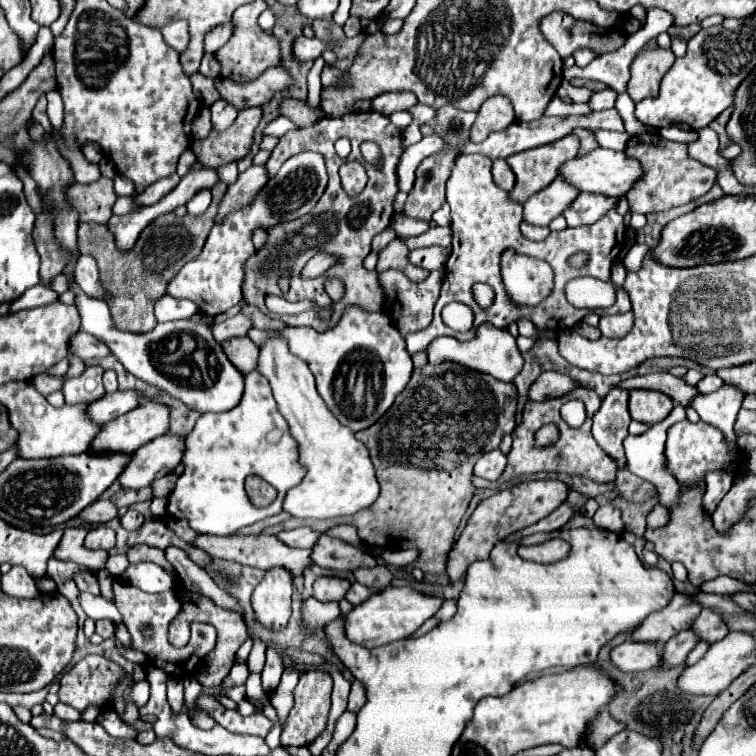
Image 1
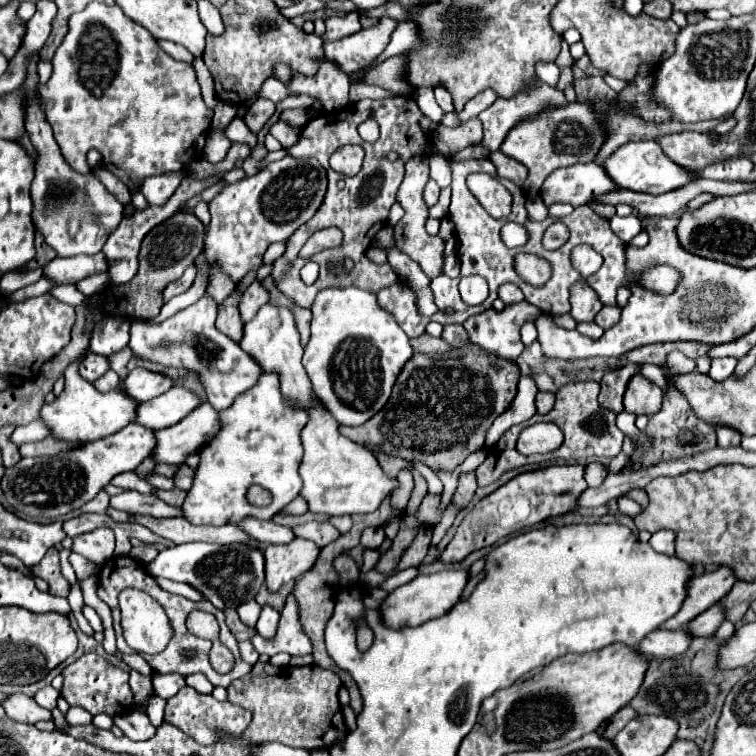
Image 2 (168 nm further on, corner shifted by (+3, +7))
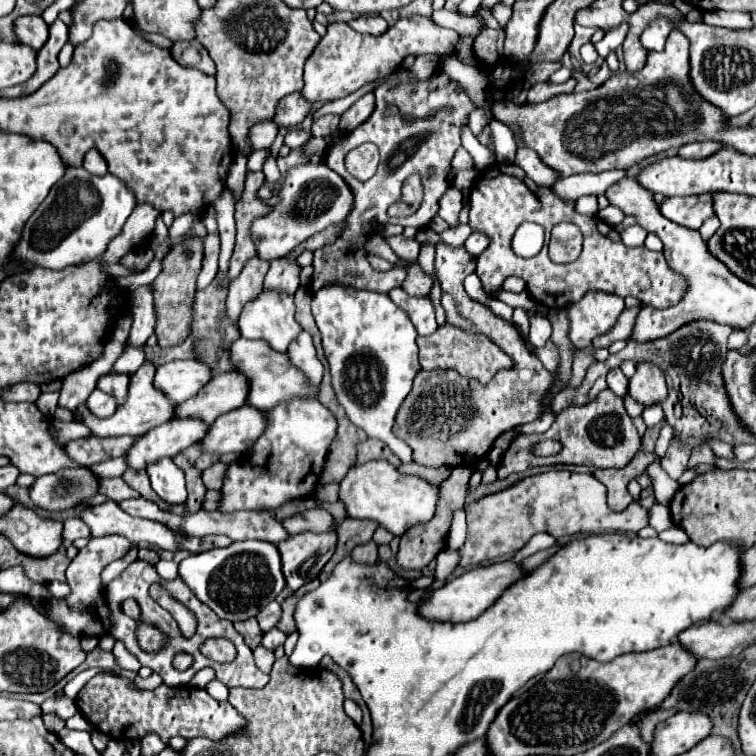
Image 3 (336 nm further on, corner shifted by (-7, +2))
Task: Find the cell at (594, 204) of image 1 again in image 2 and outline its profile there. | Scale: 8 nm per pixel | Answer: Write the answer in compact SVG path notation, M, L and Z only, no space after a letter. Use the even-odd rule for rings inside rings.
M698 180L692 184L686 184L686 188L676 188L672 192L666 194L640 194L640 192L630 192L630 190L622 190L622 192L610 192L604 194L600 198L596 198L598 202L606 202L606 204L632 204L634 208L638 208L640 214L650 214L650 216L672 216L676 212L680 212L692 198L696 198L698 194L712 194L712 196L728 196L728 194L742 194L746 190L752 190L754 186L750 184L742 184L742 182L716 182L716 180Z

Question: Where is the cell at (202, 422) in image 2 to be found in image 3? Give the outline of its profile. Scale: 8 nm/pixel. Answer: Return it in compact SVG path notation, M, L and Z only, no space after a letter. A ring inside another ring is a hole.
M242 405L234 411L220 415L206 431L206 435L198 441L202 453L210 455L224 455L224 453L242 453L262 435L266 427L264 413Z

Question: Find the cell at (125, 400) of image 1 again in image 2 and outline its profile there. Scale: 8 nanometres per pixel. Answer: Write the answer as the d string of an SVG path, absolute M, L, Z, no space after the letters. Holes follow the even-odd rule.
M136 368L128 374L126 380L122 380L124 392L140 402L152 400L152 398L168 392L172 386L174 386L174 380L170 376L150 372L146 368Z

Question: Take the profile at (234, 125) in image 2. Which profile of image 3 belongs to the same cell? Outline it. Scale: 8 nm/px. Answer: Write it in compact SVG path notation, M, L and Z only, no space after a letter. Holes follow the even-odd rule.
M272 155L264 161L262 171L264 171L264 175L266 175L266 181L268 181L268 183L278 183L278 181L282 179L282 175L280 175L280 171L278 171L278 167L276 167L276 159L274 159Z

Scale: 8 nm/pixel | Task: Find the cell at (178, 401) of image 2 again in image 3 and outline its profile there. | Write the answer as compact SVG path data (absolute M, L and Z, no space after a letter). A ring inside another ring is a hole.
M238 371L220 373L214 375L198 395L176 405L174 417L176 419L198 417L206 425L210 425L218 415L242 407L246 403L246 393L248 393L246 377L242 377Z

